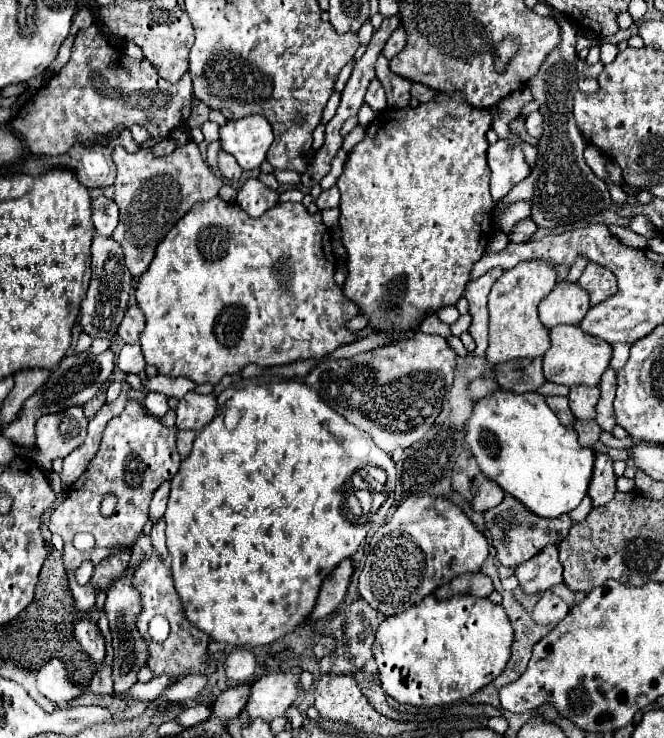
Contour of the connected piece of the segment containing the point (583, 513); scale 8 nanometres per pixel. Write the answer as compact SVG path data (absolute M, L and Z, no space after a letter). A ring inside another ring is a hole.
M586 496L586 500L582 500L582 504L580 504L578 508L574 508L574 512L570 512L572 522L582 522L582 520L588 516L590 510L592 510L592 502L590 502L590 498Z

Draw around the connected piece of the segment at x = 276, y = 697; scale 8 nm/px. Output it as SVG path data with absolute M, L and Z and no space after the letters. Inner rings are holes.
M268 674L252 684L252 692L244 710L252 720L262 718L264 722L270 722L276 716L284 716L290 704L294 704L296 696L298 680L294 674Z

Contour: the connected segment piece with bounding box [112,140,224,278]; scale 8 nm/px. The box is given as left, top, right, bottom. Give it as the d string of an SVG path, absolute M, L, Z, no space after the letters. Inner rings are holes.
M190 140L188 144L176 148L170 156L152 156L150 148L140 148L138 152L126 152L122 146L114 150L114 162L118 166L114 182L114 202L120 208L120 222L112 238L124 248L126 268L134 278L146 272L154 258L156 246L164 240L170 228L200 200L210 200L218 196L222 180L212 174L204 162L200 148Z

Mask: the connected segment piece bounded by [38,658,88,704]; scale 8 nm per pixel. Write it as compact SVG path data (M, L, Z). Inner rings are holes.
M57 658L50 659L38 670L38 690L44 690L44 694L56 704L78 698L84 688L88 686L74 684L63 662Z

